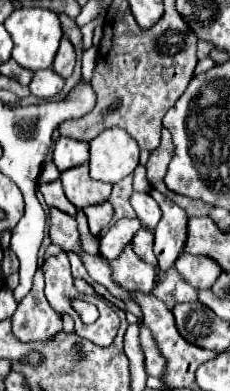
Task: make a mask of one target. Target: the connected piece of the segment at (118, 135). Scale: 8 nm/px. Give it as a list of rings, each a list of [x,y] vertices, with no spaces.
[[[107,128],[91,142],[91,178],[103,182],[119,182],[139,164],[137,142],[121,128]]]

